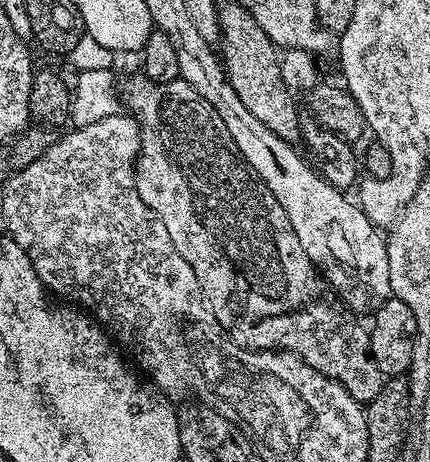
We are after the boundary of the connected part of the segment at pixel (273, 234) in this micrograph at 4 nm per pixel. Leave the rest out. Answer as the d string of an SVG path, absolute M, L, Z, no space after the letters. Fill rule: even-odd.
M136 72L136 75L125 86L123 83L122 106L140 126L140 155L136 157L134 163L138 196L142 196L142 200L154 211L156 218L162 220L162 224L166 224L166 232L170 232L170 240L174 244L174 248L178 248L178 252L184 257L186 264L190 264L194 268L194 276L200 285L203 301L216 318L221 330L237 346L243 346L246 350L284 350L287 354L297 354L298 357L304 359L306 364L310 364L310 368L314 368L326 377L333 378L338 384L342 384L342 388L346 388L346 392L350 392L350 396L354 396L356 402L361 404L372 402L374 396L378 396L378 392L384 390L386 375L380 371L378 364L374 364L372 354L368 350L368 339L363 333L360 335L360 326L356 323L357 315L337 298L336 291L324 281L320 271L310 260L310 256L306 256L306 248L302 248L302 244L298 244L298 236L294 236L294 228L290 225L290 216L286 216L286 212L282 212L282 204L278 204L278 200L270 192L270 188L266 188L264 181L254 174L246 164L246 160L238 152L234 140L230 140L230 132L226 132L226 124L222 124L222 116L218 116L218 112L214 108L210 108L210 104L206 104L206 100L202 96L198 96L198 92L194 92L194 88L190 88L190 84L186 84L183 78L175 78L169 82L151 82L140 72Z

